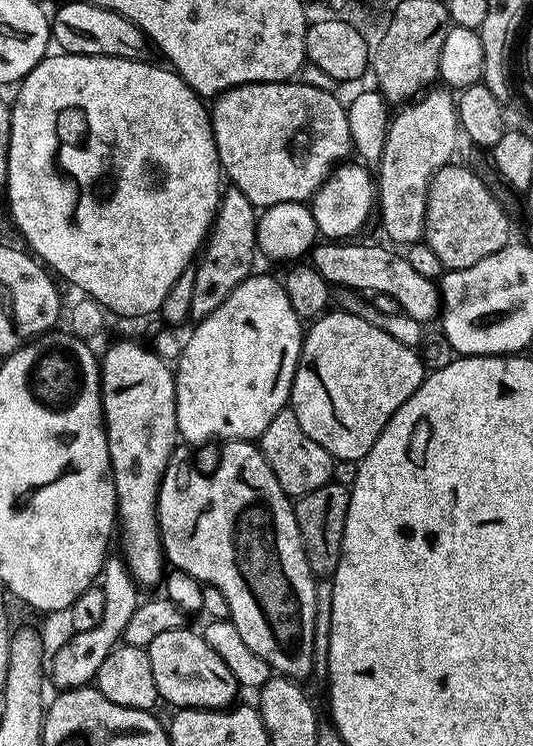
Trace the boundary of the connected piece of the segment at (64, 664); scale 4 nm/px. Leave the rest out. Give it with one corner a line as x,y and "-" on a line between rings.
105,559
102,569
102,580
105,580
103,589
106,594
106,610
102,610
102,622
98,622
94,630
72,632
69,640
53,656
51,653
50,680
57,684
57,689
69,690
91,685
98,674
98,666
102,666
102,662
106,662
106,654
110,654
121,643
130,618
134,618
134,610
138,607
137,585
125,565
119,559
112,559

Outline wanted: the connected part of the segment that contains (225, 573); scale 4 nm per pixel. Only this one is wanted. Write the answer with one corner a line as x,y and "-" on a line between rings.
226,440
219,445
220,461
216,464
216,469
207,476
204,472
199,472
192,464
169,463
167,470
164,472
164,483
160,486
160,495
158,497
158,515
160,517
160,531
162,533
162,543
166,549
166,560
173,569
186,572
196,580
203,582
205,585
217,588
224,595
224,600
228,603
227,615
230,617
232,624
242,634
242,639
246,641
246,646
258,654
258,658
265,660
273,673
287,676
289,680
304,682
308,675
313,675
313,666
315,660
315,614
318,607
316,601
316,584
317,577
312,575
310,566
306,562
306,550
298,530
296,521
296,509
293,501
278,486
278,480
274,478
274,472
266,462
266,458
260,452
255,443
247,440

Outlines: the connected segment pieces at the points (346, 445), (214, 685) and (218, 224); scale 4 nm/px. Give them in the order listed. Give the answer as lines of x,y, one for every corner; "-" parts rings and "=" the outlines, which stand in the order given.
325,311
311,321
312,329
303,333
290,406
298,414
298,426
330,453
333,461
359,462
378,442
378,434
398,406
418,390
426,367
415,347
404,345
378,326
370,326
361,316
339,311
=
191,627
171,628
166,634
158,634
154,642
147,646
150,667
154,669
154,686
157,697
168,704
176,704
177,709
199,708
201,710
224,710
238,693
234,674
230,674
226,662
206,646
199,631
191,632
=
235,186
223,189
220,204
216,208
216,219
213,220
208,239
198,256
195,265
196,281
194,282
194,302
192,303
192,316
203,318
210,315
240,283
253,275
252,268
258,261
256,246
256,222
258,209
255,204
242,194

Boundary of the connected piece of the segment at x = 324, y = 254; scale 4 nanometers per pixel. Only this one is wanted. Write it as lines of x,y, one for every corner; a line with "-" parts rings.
320,242
310,253
310,262
329,285
344,284
347,289
360,294
379,294
396,300
399,311
414,318
423,326
428,326
432,319
442,312
442,292
437,281
422,278
422,274
410,267
407,255
400,256
391,247
383,248
380,244
352,244
356,242

